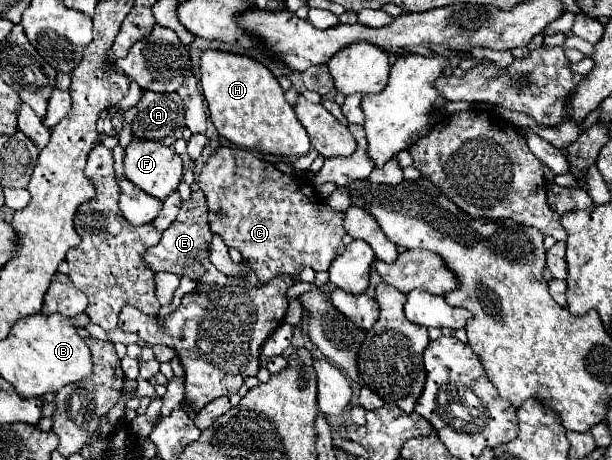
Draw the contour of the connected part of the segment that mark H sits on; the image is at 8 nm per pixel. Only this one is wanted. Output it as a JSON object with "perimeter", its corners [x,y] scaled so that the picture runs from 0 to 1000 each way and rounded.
{"perimeter":[[[333,109],[327,126],[327,178],[340,222],[343,261],[369,304],[444,339],[487,343],[503,335],[507,300],[490,274],[480,235],[467,222],[461,187],[431,139],[395,117]]]}

